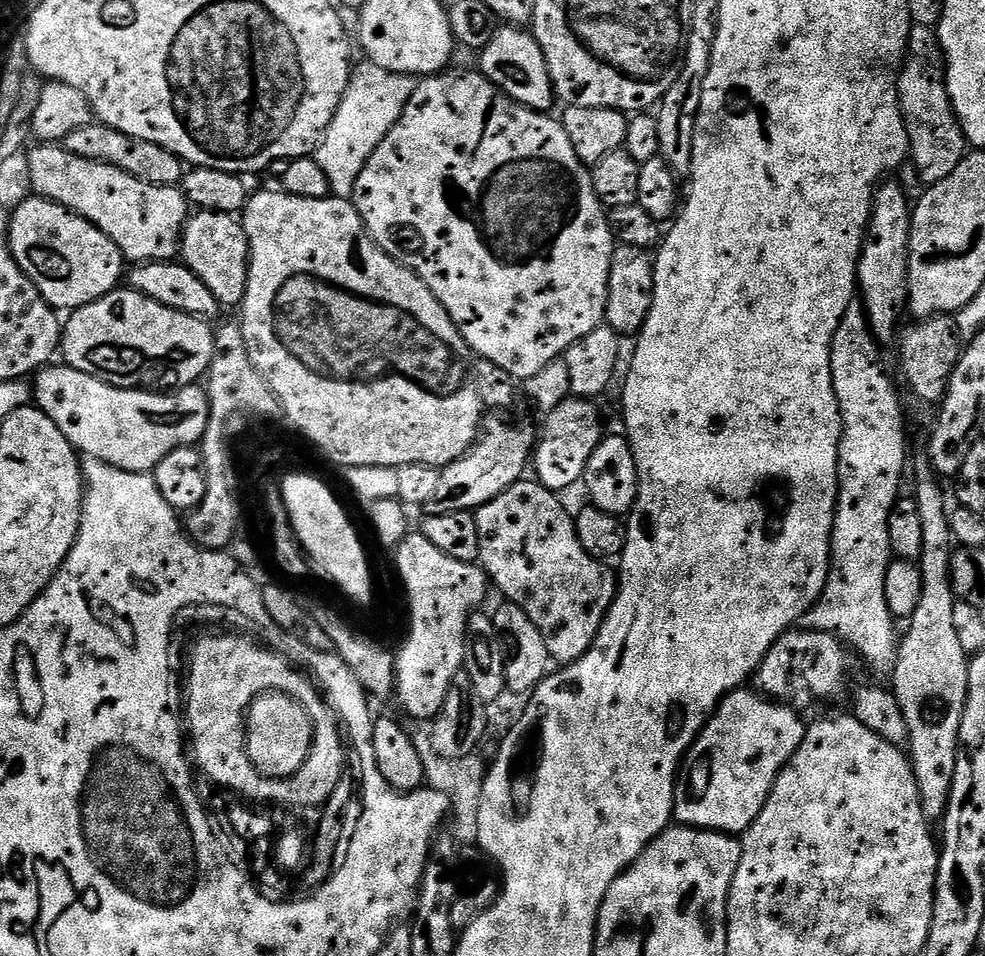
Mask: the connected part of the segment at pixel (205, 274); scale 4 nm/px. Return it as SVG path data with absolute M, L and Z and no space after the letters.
M197 211L184 225L182 260L214 294L221 306L239 306L244 303L248 285L248 239L244 225L235 215L227 212Z

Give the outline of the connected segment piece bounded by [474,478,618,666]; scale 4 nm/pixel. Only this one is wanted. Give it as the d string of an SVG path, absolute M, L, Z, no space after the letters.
M522 478L516 484L510 485L502 494L498 494L498 498L494 498L490 502L486 502L481 508L475 509L474 515L478 522L478 534L480 535L480 558L479 565L488 573L489 581L493 585L500 587L500 592L504 595L505 601L516 604L524 609L524 612L530 618L530 622L534 622L534 626L538 626L538 630L542 634L542 638L546 638L546 646L548 647L549 657L553 661L557 660L557 665L563 666L573 664L582 654L586 654L592 643L596 641L598 630L602 626L602 622L606 618L606 614L610 610L613 600L616 599L616 590L618 587L617 577L614 575L607 563L595 560L590 554L586 554L586 550L582 550L582 542L578 542L578 534L576 533L576 522L573 513L564 509L564 504L557 493L551 492L546 485L540 483L535 478Z

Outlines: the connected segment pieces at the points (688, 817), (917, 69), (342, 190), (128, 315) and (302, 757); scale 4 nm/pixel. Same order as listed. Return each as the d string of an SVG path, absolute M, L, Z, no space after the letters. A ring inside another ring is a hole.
M748 690L730 692L720 701L719 708L712 713L704 731L696 737L696 743L690 749L692 784L676 789L674 816L681 825L731 834L745 832L766 806L776 779L791 762L804 738L806 724L805 721L800 721L800 716L796 713L799 711L795 707L773 702L755 691L744 691Z
M914 24L908 35L908 51L899 78L899 104L907 130L911 163L914 162L924 185L937 184L960 165L968 143L949 100L947 67L940 51L939 35L929 26Z
M371 62L357 63L348 78L348 89L330 122L330 126L316 145L314 159L328 178L331 195L337 198L351 197L358 182L358 174L366 166L370 154L378 150L382 138L390 134L392 127L410 102L417 81L401 72L391 72Z
M127 286L117 287L115 292L107 292L102 298L75 309L69 316L72 317L65 319L62 324L63 363L119 388L156 386L159 380L164 380L163 387L168 390L177 386L195 385L199 381L196 379L199 376L201 379L207 373L217 353L216 334L207 319L162 306L157 300L151 300L149 296L143 296Z
M269 690L261 693L247 709L248 754L260 772L276 777L291 777L310 755L314 736L314 720L292 697Z

